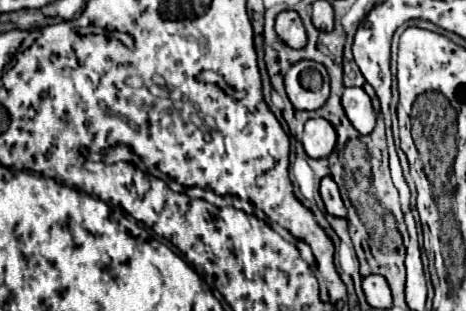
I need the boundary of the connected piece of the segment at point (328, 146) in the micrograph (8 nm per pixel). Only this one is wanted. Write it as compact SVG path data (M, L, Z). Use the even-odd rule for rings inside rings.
M321 117L309 119L305 123L305 133L301 143L309 157L323 159L323 157L329 157L329 153L333 151L337 143L337 133L327 119L321 119Z

